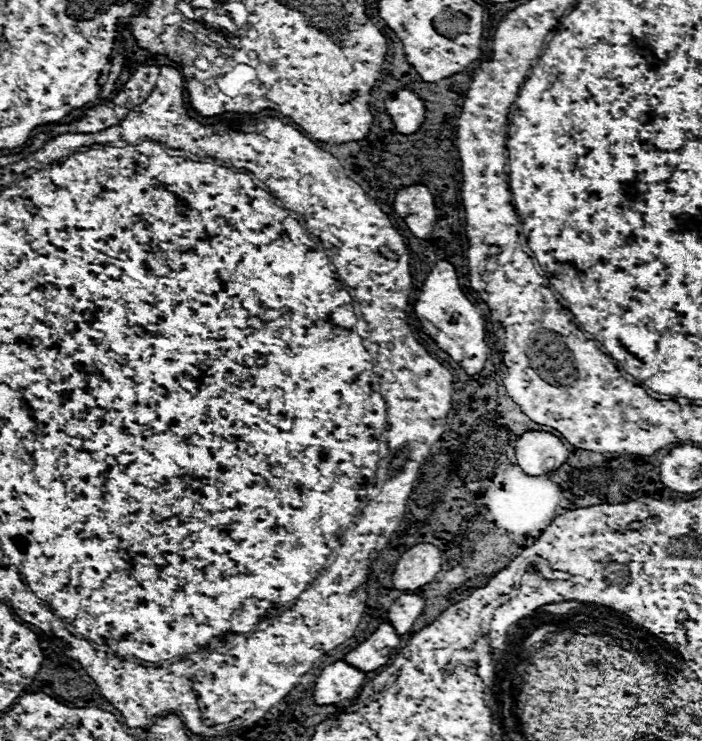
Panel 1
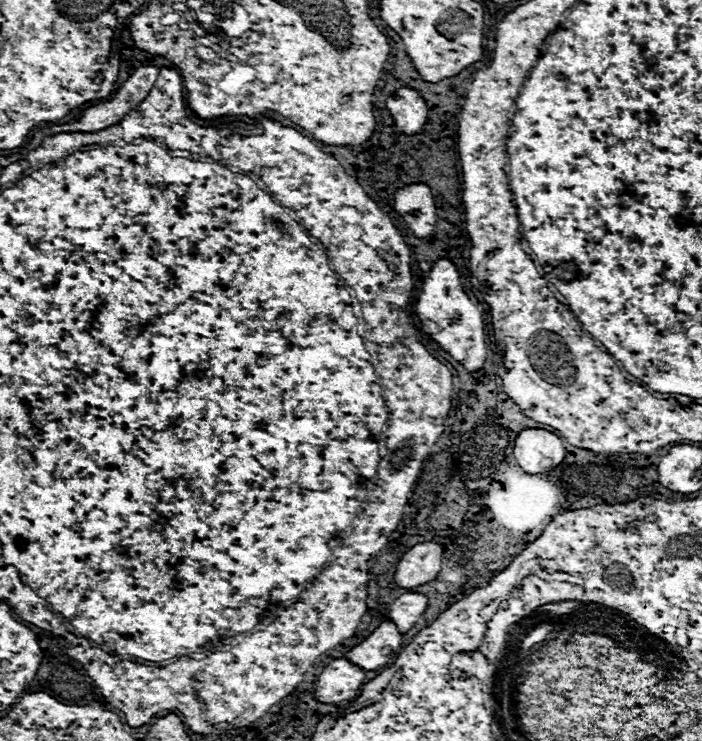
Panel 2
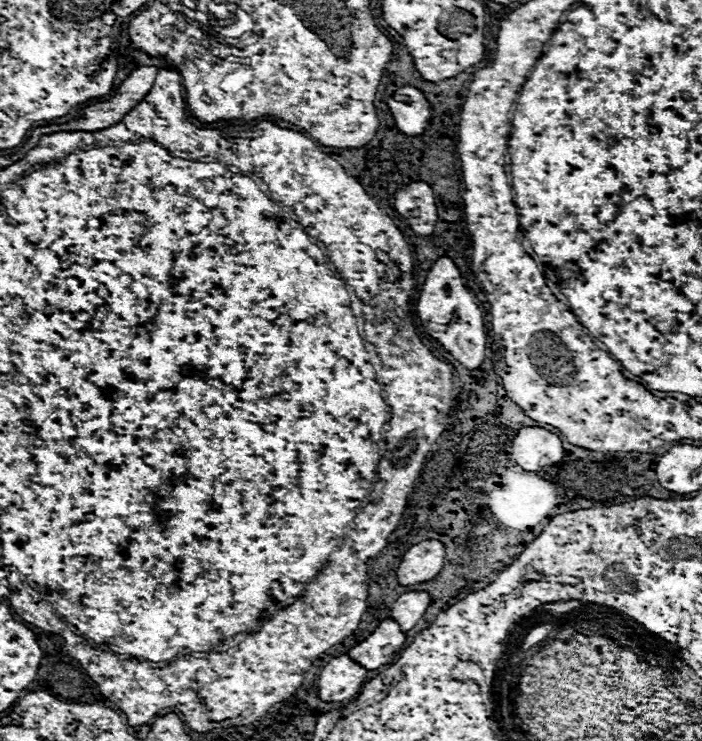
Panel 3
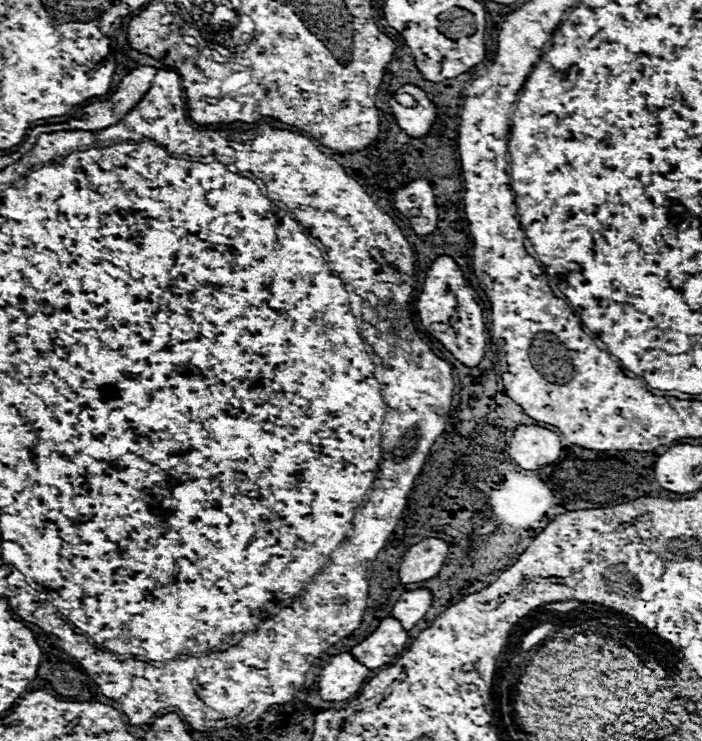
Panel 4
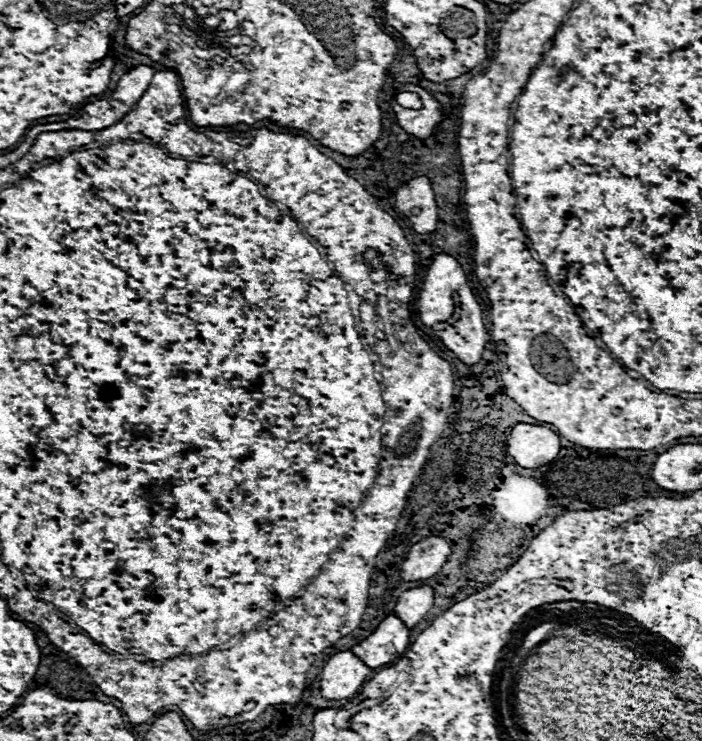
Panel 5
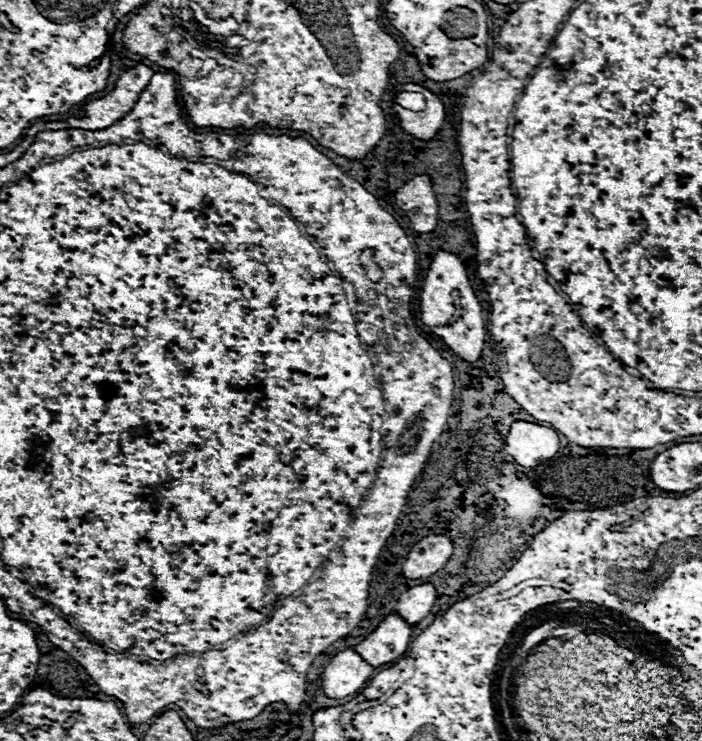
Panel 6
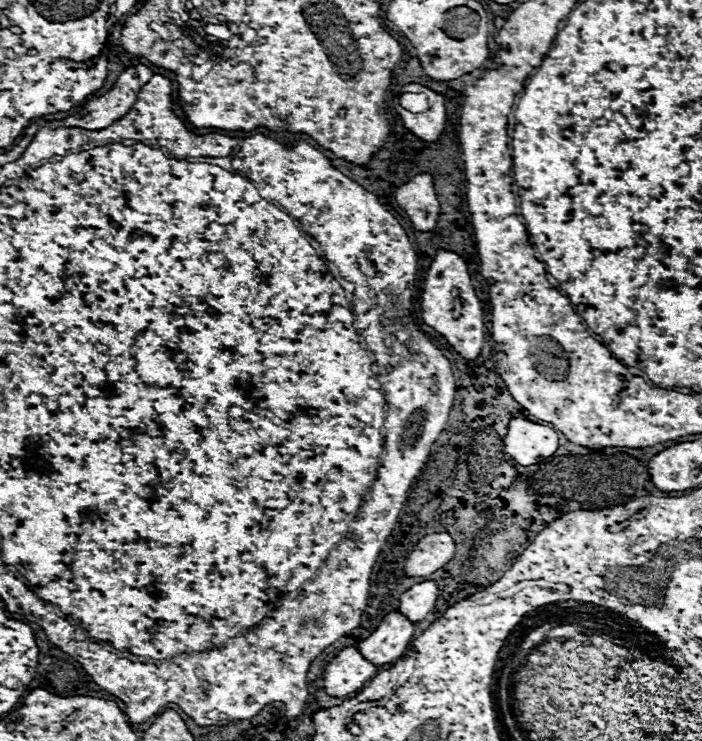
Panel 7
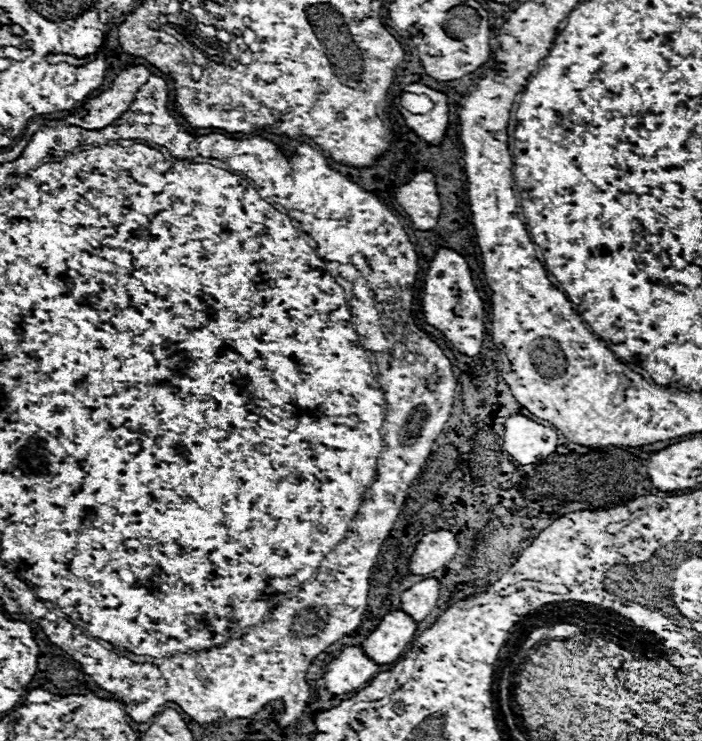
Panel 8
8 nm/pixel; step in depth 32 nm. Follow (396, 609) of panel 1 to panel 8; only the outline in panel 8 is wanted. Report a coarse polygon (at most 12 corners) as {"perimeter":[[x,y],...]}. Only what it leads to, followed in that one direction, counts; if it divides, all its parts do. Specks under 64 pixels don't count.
{"perimeter":[[436,578],[416,582],[402,594],[400,610],[420,622],[440,596]]}

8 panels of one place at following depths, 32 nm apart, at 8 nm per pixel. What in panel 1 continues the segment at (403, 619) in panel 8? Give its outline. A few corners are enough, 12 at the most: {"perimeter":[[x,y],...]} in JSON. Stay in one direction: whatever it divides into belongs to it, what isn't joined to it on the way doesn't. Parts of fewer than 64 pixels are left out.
{"perimeter":[[392,624],[378,630],[344,660],[372,672],[394,658],[400,636]]}

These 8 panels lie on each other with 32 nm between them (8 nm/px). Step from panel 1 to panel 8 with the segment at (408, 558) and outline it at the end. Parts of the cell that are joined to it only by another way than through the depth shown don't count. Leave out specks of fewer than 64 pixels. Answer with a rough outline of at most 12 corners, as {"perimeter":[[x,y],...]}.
{"perimeter":[[450,530],[422,536],[410,558],[412,574],[444,568],[458,550]]}

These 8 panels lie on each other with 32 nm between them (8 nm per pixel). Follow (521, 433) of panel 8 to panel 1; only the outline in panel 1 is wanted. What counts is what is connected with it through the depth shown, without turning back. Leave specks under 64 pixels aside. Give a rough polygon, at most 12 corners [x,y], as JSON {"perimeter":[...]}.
{"perimeter":[[528,430],[516,440],[528,476],[556,470],[568,458],[562,440]]}

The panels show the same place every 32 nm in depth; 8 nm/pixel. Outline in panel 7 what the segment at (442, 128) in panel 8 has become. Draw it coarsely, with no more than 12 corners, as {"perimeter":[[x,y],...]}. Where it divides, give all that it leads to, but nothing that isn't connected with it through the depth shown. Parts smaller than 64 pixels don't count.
{"perimeter":[[420,84],[402,90],[428,96],[430,110],[412,113],[395,106],[412,134],[438,142],[448,120],[444,96]]}

